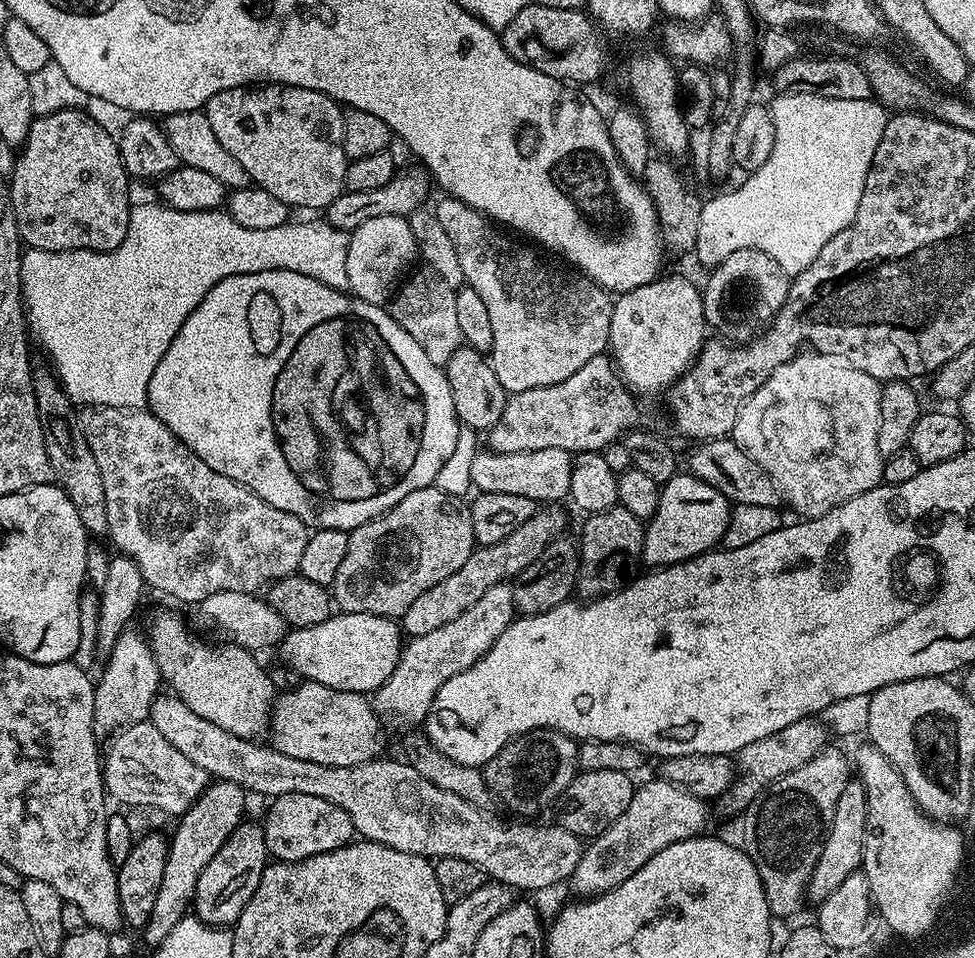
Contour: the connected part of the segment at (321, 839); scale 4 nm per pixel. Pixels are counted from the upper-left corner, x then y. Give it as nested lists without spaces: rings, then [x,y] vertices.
[[[282,794],[271,801],[268,813],[262,817],[264,825],[264,841],[268,847],[269,857],[273,861],[305,860],[318,854],[326,854],[330,850],[338,850],[353,839],[354,829],[350,822],[350,814],[342,810],[342,806],[334,806],[326,798],[316,798],[314,794]]]

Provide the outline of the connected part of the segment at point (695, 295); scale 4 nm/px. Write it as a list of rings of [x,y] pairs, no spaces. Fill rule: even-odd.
[[[664,274],[613,299],[608,339],[610,356],[621,380],[633,393],[641,397],[655,392],[664,394],[696,363],[706,343],[704,332],[703,291],[684,276]]]

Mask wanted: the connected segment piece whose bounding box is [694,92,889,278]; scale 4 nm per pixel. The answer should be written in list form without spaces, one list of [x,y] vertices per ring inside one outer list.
[[[801,92],[780,94],[775,98],[777,100],[770,104],[774,118],[774,150],[770,150],[770,158],[766,158],[766,163],[758,166],[756,172],[747,173],[729,196],[716,196],[701,203],[694,256],[707,266],[721,264],[734,250],[762,250],[762,254],[770,254],[791,278],[806,270],[806,266],[822,254],[822,246],[856,218],[874,150],[878,150],[882,130],[888,125],[889,113],[884,105],[875,99],[825,100],[818,94]]]

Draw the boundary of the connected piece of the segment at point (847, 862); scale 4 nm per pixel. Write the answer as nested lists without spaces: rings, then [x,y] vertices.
[[[849,779],[846,790],[838,797],[838,806],[834,806],[834,822],[828,831],[826,842],[822,846],[822,854],[810,874],[810,882],[806,893],[813,905],[820,905],[843,880],[850,878],[850,874],[861,871],[864,862],[864,839],[866,838],[866,814],[868,813],[868,799],[866,790],[860,785],[859,779]]]

